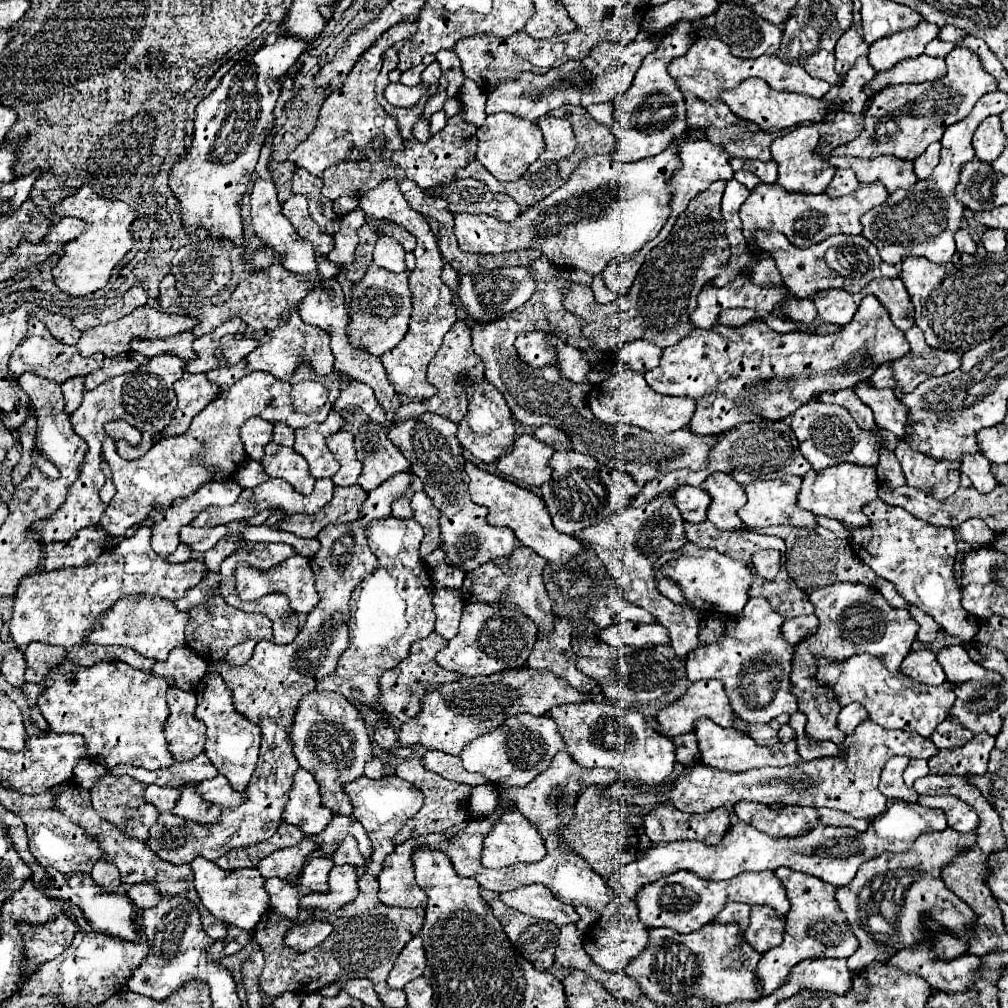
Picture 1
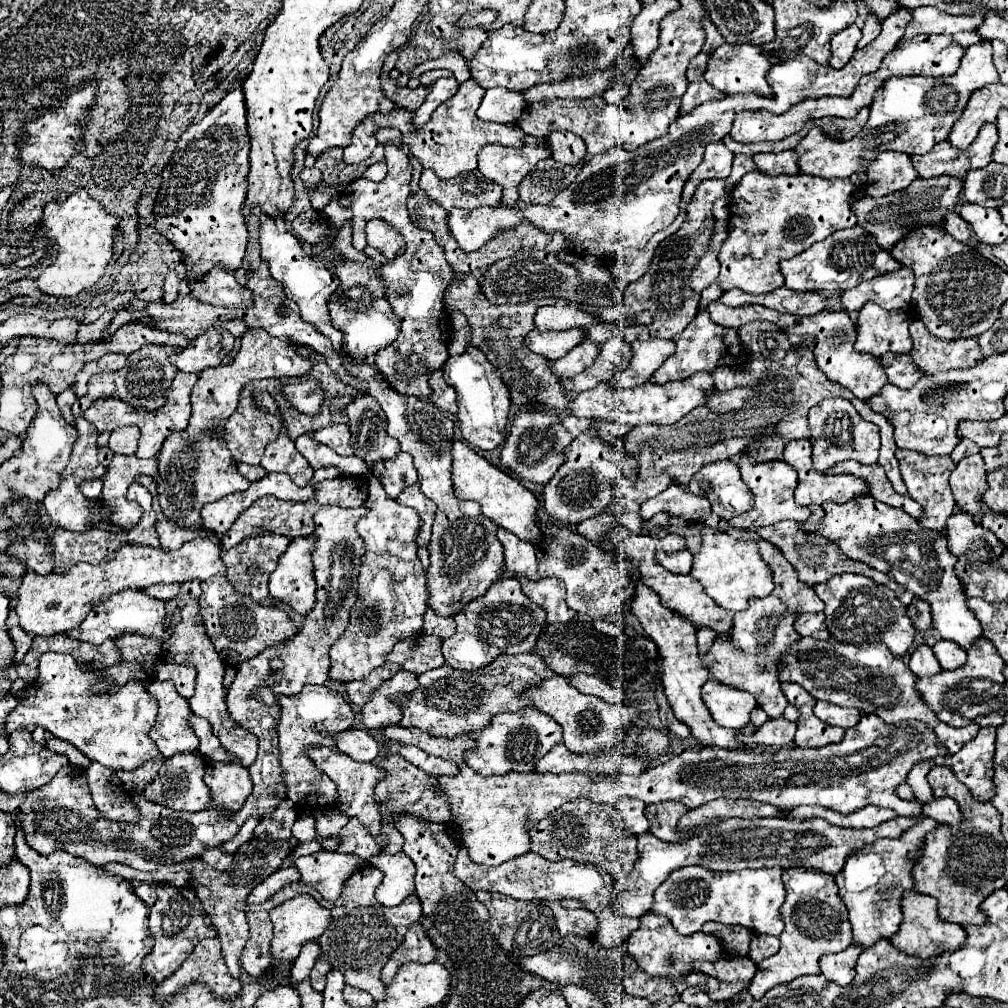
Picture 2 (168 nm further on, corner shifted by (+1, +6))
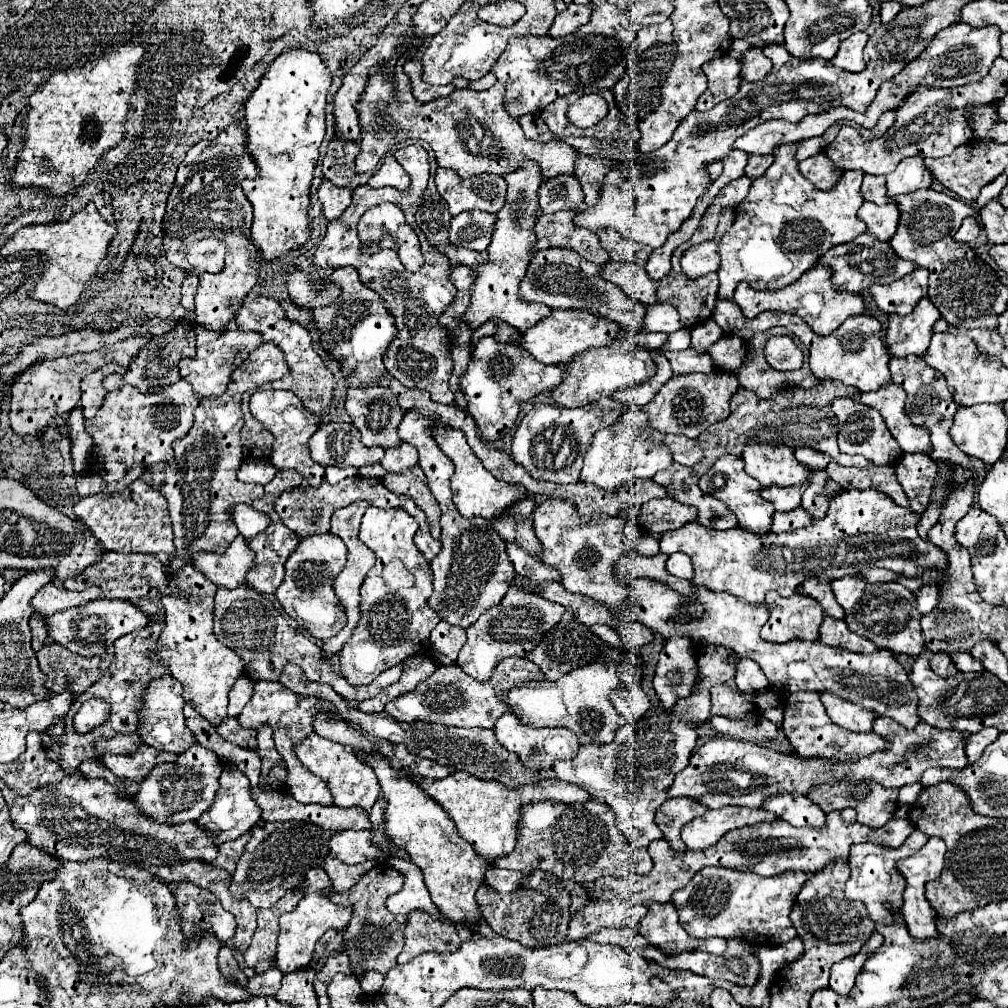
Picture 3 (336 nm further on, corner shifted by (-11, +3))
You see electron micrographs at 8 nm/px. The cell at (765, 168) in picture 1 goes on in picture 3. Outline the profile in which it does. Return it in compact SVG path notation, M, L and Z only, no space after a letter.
M823 152L799 162L799 170L809 182L813 182L821 190L833 188L833 184L841 176L841 174L837 174L837 170L833 170L833 164L829 162L829 158Z

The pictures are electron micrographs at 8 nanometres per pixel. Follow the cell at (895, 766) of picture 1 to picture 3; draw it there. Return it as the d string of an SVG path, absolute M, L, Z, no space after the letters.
M917 782L917 784L909 784L909 786L903 786L899 788L899 804L905 804L905 806L913 806L919 798L919 792L923 790L923 786Z

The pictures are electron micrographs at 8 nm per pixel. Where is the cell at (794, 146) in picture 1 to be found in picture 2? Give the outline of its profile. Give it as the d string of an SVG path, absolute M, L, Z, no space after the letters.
M981 41L967 47L959 71L951 77L893 77L885 81L875 91L869 121L851 141L829 139L819 127L809 131L809 135L795 149L799 153L801 173L823 179L849 177L857 171L865 173L867 167L861 161L873 161L883 151L903 151L907 155L929 153L937 143L947 141L951 127L957 123L957 119L961 119L973 91L989 83L999 83L991 55L991 43Z

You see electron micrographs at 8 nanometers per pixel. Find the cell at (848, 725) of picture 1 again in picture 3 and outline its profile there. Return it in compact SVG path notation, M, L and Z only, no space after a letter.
M825 692L821 694L821 702L825 704L829 718L837 726L851 730L851 732L871 732L871 726L877 718L871 710L865 710L857 704L845 702L845 700L831 696L831 694L825 694Z

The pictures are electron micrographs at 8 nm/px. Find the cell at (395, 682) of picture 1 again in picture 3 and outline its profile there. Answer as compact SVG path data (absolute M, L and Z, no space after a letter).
M241 584L237 588L219 588L215 594L215 636L235 650L235 654L245 662L245 674L249 674L251 680L273 680L279 682L279 676L285 668L285 664L297 664L303 668L305 676L313 682L331 684L333 690L351 702L361 702L367 698L377 696L385 686L397 682L403 674L403 664L397 664L389 670L385 670L377 680L373 680L367 686L351 686L345 678L335 676L331 672L329 660L323 660L321 650L315 642L309 640L305 632L295 630L289 626L287 618L275 608L275 604L265 598L263 594L255 592L247 584Z

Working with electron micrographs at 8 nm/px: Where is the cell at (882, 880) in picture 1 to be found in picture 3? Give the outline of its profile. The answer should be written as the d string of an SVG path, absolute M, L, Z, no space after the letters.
M915 828L899 848L885 848L877 844L851 846L851 856L849 856L851 878L845 884L845 896L849 900L863 902L873 924L891 924L895 920L895 914L903 906L903 890L905 890L905 878L899 874L897 860L903 860L915 854L925 842L927 842L927 836L919 828Z

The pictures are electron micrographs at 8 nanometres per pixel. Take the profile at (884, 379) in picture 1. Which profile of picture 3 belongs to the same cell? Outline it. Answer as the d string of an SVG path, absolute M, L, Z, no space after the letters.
M905 356L905 358L891 358L889 362L889 370L891 370L891 376L893 376L893 382L903 386L905 392L907 392L907 406L905 406L905 412L909 414L909 418L913 420L913 424L919 424L919 426L925 426L931 430L931 442L933 442L933 454L931 458L941 458L941 460L949 460L949 462L955 462L963 468L969 468L969 470L977 470L977 472L983 472L987 468L987 464L979 458L973 458L965 452L961 452L955 442L951 440L951 424L953 424L953 414L955 414L955 402L953 402L953 396L949 394L947 390L947 384L945 384L945 378L939 370L931 368L923 356Z

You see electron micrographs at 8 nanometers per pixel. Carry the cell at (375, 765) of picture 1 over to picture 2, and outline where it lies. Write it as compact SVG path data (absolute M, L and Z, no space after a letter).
M349 729L335 735L337 749L355 761L373 761L377 757L377 741L361 729Z

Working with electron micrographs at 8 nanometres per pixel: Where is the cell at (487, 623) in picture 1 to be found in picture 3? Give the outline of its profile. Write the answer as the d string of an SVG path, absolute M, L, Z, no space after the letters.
M511 584L505 598L499 604L495 604L493 608L489 608L485 614L481 614L477 624L473 624L465 630L467 642L459 650L457 666L465 674L473 676L475 680L489 680L495 666L503 658L527 656L533 650L533 646L537 646L537 642L541 642L543 634L561 620L563 612L565 612L565 608L561 608L559 604L549 602L535 592L525 592L523 588Z

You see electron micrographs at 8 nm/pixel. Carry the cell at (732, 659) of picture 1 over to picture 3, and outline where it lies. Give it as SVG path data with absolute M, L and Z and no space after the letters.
M769 592L765 606L769 608L769 620L761 628L763 640L783 644L793 638L819 638L823 608L817 600L803 594L783 598L777 592Z

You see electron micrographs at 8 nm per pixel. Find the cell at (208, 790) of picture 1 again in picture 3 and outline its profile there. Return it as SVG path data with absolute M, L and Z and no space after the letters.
M227 764L223 768L223 774L219 778L221 786L217 790L217 796L215 796L215 802L209 806L209 810L205 814L201 814L201 818L197 820L199 826L203 826L205 830L213 832L217 836L217 844L225 842L225 840L235 840L239 838L241 834L249 832L257 820L261 818L261 808L257 806L255 798L253 798L253 792L251 792L251 784L247 780L247 776L237 770L237 766L233 764Z

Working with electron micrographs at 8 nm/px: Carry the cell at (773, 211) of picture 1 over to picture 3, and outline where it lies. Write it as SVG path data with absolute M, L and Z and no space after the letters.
M795 144L777 146L775 162L767 172L753 180L747 198L735 208L735 222L723 236L719 244L721 268L719 268L719 292L721 300L731 300L737 288L737 282L749 282L755 290L781 290L793 284L803 272L815 266L815 260L837 244L851 242L855 236L865 232L865 222L857 218L857 210L863 204L861 188L861 170L847 170L831 190L817 190L799 170L795 156Z

